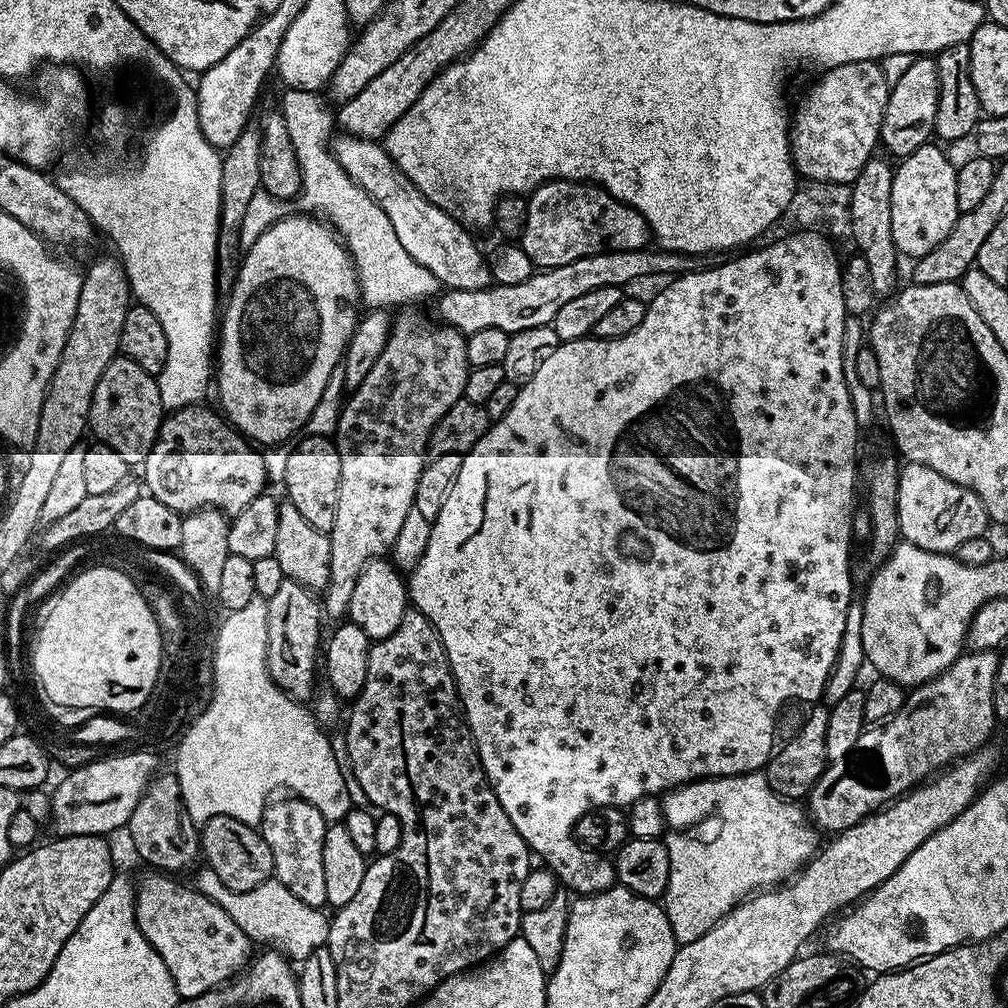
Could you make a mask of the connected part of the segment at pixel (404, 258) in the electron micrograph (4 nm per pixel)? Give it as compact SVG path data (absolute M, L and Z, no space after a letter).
M288 88L285 93L282 115L290 134L290 142L294 142L294 154L298 154L302 201L309 208L305 208L309 213L323 218L342 237L342 243L352 258L352 265L356 267L363 307L368 310L388 310L392 308L391 304L408 304L411 300L424 300L432 295L435 297L442 285L436 281L434 274L430 274L426 266L418 266L418 262L414 262L414 258L406 254L402 242L398 242L398 234L394 234L394 225L390 223L390 218L386 218L386 210L382 210L382 206L378 206L378 202L374 202L374 198L370 198L370 194L362 190L358 182L354 182L354 178L350 178L350 174L346 174L346 170L342 170L342 166L336 161L336 156L328 145L334 132L334 112L333 109L328 109L329 101L320 92L310 90Z

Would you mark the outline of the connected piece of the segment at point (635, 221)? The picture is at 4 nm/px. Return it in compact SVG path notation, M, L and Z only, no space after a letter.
M548 180L530 193L527 202L526 230L522 230L518 243L522 250L526 250L532 265L540 270L566 266L566 262L574 262L599 252L638 250L650 240L649 226L638 209L622 203L617 196L611 196L598 184L579 180Z

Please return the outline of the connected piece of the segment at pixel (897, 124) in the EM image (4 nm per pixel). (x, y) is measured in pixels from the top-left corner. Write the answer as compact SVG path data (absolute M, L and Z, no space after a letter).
M916 58L904 68L904 73L888 89L886 110L882 114L880 144L896 158L914 154L923 144L933 139L936 127L934 114L938 110L938 70L932 58Z

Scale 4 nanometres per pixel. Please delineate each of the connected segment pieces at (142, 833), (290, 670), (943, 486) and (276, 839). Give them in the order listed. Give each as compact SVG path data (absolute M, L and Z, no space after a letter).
M161 771L152 777L152 781L148 784L148 789L142 794L142 798L138 802L138 806L134 806L134 814L130 814L126 825L126 833L132 839L132 848L145 860L148 864L153 864L153 869L163 870L168 874L180 874L176 872L184 872L191 866L195 860L201 859L200 837L198 828L190 819L187 812L184 811L184 799L182 798L182 790L178 778L171 771Z
M286 578L282 586L278 586L274 598L267 600L266 662L268 673L275 684L297 702L308 702L313 699L317 691L316 666L318 670L318 661L322 656L322 636L320 640L322 604L317 597L315 600L312 596L315 596L313 589L303 588L298 582Z
M905 463L900 468L900 481L896 487L900 536L907 543L927 552L955 553L962 542L978 538L989 530L988 511L982 506L976 492L950 482L938 470L930 470L925 464Z
M288 798L292 800L276 800L273 799L268 807L264 809L264 816L260 819L258 831L263 836L266 846L270 846L270 854L274 854L274 866L272 867L275 879L282 882L282 886L286 886L286 890L290 890L290 894L294 894L294 898L302 898L302 902L306 902L306 906L314 906L323 909L328 904L326 898L326 870L322 870L322 846L324 845L324 835L328 829L329 821L325 820L324 815L319 812L308 800L299 798Z

